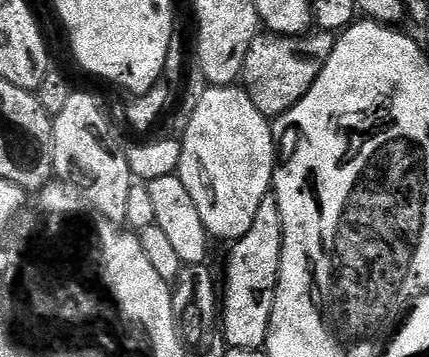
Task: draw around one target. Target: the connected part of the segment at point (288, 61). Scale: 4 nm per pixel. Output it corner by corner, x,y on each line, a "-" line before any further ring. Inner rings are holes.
322,30
313,33
297,38
262,33
254,37
249,45
240,81
256,109
268,119
285,116
311,89
324,63
331,57
337,34

